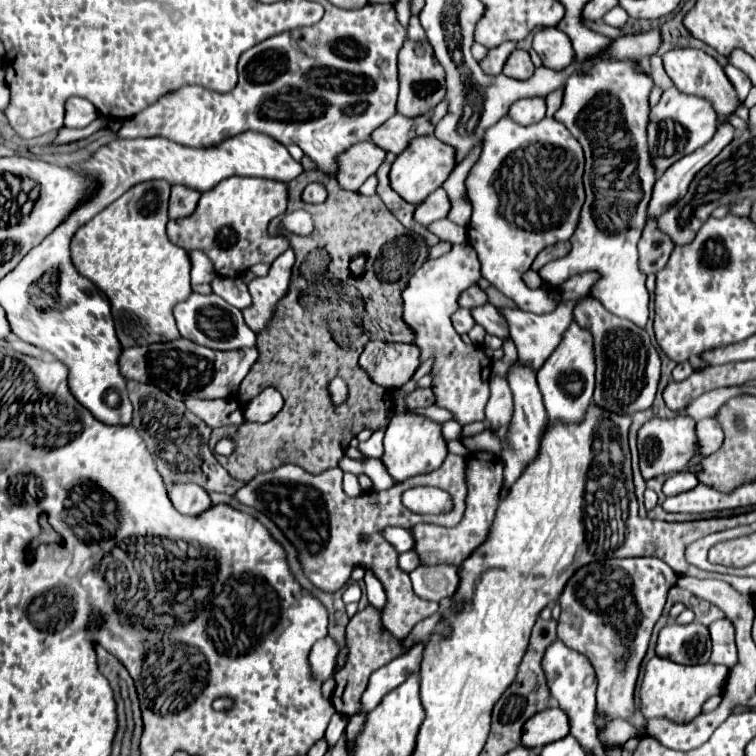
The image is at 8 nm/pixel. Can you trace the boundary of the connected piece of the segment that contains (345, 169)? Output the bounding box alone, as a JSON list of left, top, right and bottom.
[338,140,386,192]

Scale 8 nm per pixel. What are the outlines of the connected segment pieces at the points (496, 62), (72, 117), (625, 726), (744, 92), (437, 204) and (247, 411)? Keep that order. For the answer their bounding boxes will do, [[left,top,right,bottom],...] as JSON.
[[480,42,516,74],[64,98,98,128],[598,720,638,746],[724,64,752,102],[414,188,450,226],[244,388,284,424]]

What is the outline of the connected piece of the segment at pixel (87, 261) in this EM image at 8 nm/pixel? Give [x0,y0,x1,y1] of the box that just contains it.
[70,180,192,348]

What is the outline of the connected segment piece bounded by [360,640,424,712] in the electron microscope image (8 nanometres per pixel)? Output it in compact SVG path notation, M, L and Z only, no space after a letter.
M424 640L420 644L416 644L412 650L408 650L406 656L400 656L400 658L392 660L390 664L378 668L370 676L368 688L364 690L364 694L360 698L360 712L374 710L386 692L390 692L400 682L404 682L408 672L418 672L420 670L422 648L424 648Z

